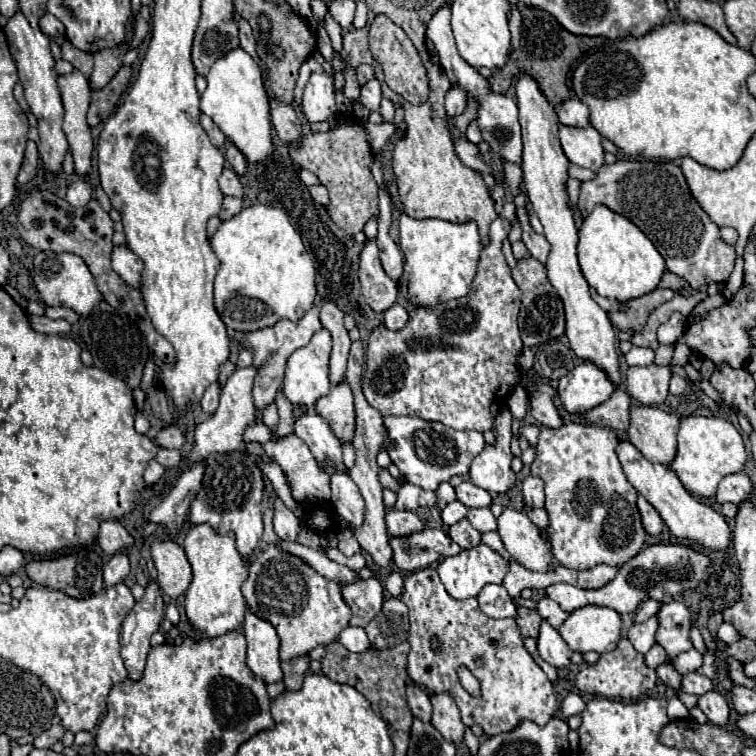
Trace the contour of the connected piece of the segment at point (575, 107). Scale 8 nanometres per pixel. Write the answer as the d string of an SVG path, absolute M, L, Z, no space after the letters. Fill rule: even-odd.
M568 98L564 100L558 108L558 122L562 126L574 126L574 128L584 128L588 126L588 106L584 106L578 98Z

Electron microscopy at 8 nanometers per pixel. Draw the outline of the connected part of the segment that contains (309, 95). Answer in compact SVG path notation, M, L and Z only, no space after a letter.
M322 72L312 74L302 96L300 112L306 118L306 122L324 122L336 112L336 100L333 79Z

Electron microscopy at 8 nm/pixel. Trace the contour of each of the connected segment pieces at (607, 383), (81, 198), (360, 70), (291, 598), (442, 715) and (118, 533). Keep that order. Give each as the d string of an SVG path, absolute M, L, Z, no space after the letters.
M580 362L564 378L560 378L558 384L560 400L570 414L578 414L606 402L614 390L614 382L594 362Z
M78 180L78 182L72 182L68 186L68 192L66 192L66 202L76 206L76 208L82 208L90 202L92 198L92 188L84 182L84 180Z
M360 64L356 68L356 78L358 78L358 84L364 86L366 82L370 82L374 78L374 68L370 64Z
M270 544L250 562L250 574L242 586L242 594L248 610L270 622L278 632L282 662L304 656L320 644L334 642L350 620L350 610L340 596L338 584L326 580L302 558L284 552L276 544Z
M448 692L432 694L432 726L450 742L460 742L464 734L464 724L460 720L460 710Z
M108 520L102 522L100 526L100 534L98 534L98 546L108 554L114 556L122 550L130 550L134 548L134 538L126 532L126 528L120 522Z

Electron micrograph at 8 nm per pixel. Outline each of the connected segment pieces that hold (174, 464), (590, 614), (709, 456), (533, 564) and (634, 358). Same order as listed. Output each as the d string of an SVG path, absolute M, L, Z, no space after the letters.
M160 450L156 454L156 460L164 468L178 468L182 464L182 454L180 454L180 450Z
M584 606L564 620L558 628L572 652L594 650L598 654L614 650L620 640L622 620L616 610L606 606Z
M686 416L680 422L678 432L678 452L668 468L680 478L682 486L702 498L712 498L716 494L718 482L734 472L740 472L746 462L746 450L740 430L732 422L718 416Z
M504 508L498 516L498 534L510 556L528 570L546 572L552 568L550 542L522 510Z
M632 346L632 350L626 354L628 366L646 366L648 362L654 360L654 350L652 348L642 348L642 346Z

